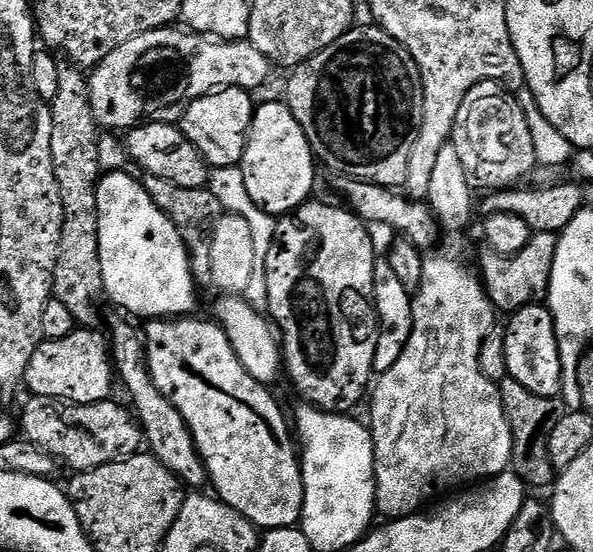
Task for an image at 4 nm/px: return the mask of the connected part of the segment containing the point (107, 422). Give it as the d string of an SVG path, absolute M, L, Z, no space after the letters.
M34 395L26 398L25 408L19 415L19 427L23 430L24 438L49 451L62 464L74 467L74 472L93 471L108 463L118 463L121 459L130 459L138 454L143 447L143 432L140 423L135 418L134 412L128 406L120 407L114 401L104 403L67 403L63 399L39 397Z

